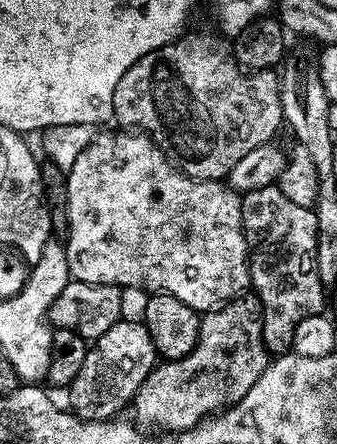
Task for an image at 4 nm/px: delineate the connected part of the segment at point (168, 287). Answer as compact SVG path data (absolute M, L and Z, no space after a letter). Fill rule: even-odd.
M118 131L122 133L99 132L98 137L72 163L67 172L68 219L70 231L65 234L64 244L71 278L86 284L117 285L130 289L150 289L151 294L171 293L176 299L188 303L188 307L199 311L217 309L219 305L233 301L235 297L247 292L250 285L250 262L246 247L246 232L242 230L242 197L229 184L222 181L197 181L181 173L174 162L150 140L138 131Z

